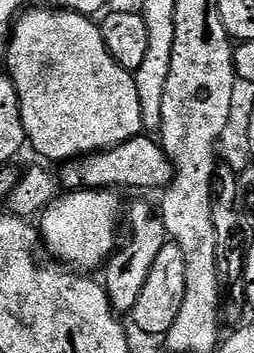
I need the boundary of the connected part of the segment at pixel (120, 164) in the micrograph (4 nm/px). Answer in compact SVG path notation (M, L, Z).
M141 136L126 140L126 144L118 144L109 150L97 150L94 154L86 154L82 158L71 158L68 162L59 163L58 186L61 191L73 190L156 190L167 188L172 183L172 165L159 141L152 136Z

